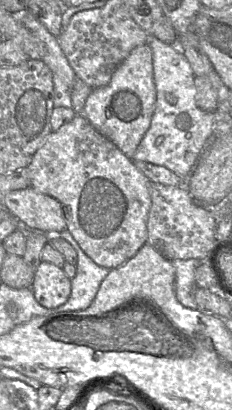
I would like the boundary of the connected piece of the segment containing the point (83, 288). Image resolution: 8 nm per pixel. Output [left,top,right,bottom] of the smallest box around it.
[29,229,110,318]

